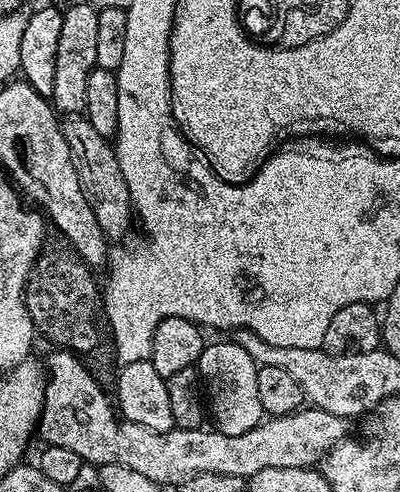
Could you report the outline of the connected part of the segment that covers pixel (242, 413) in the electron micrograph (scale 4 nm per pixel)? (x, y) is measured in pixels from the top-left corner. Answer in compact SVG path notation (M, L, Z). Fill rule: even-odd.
M233 340L211 341L198 357L196 369L202 375L204 394L208 399L208 414L212 419L213 429L220 431L224 436L240 436L264 421L260 396L256 389L258 367L252 356L244 352L242 345Z

